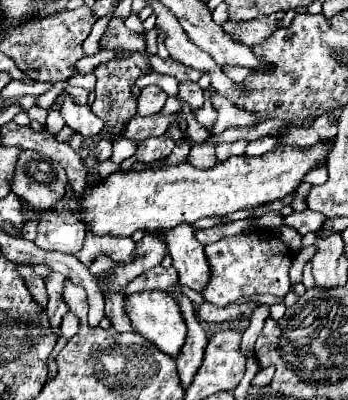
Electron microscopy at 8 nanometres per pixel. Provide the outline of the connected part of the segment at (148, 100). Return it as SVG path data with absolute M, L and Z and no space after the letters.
M145 86L141 90L141 96L139 96L139 106L137 106L137 114L139 116L151 116L151 114L157 114L163 104L167 100L167 94L159 88L159 86Z

